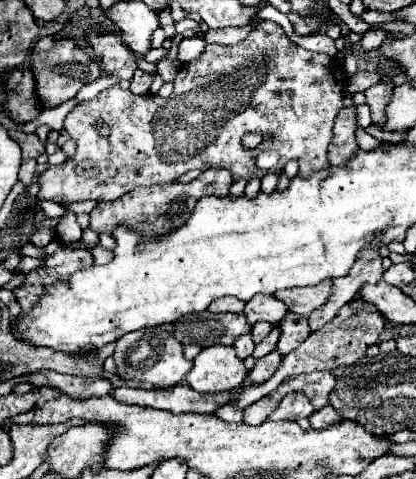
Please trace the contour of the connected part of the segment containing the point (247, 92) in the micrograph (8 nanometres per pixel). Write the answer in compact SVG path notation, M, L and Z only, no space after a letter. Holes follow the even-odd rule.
M261 21L257 27L253 27L253 31L247 35L247 39L243 39L241 43L237 45L207 45L207 49L203 51L201 57L189 61L189 63L184 63L177 73L177 79L175 79L175 89L169 97L157 97L157 95L133 95L131 91L123 91L119 85L113 85L105 91L101 91L95 99L91 101L81 101L73 107L73 111L65 117L65 131L69 133L69 137L75 139L77 143L77 151L73 157L69 157L65 163L61 165L51 165L47 171L43 171L37 179L39 183L39 191L37 191L37 203L39 201L55 201L55 203L77 203L77 201L85 201L85 199L93 199L93 201L115 201L119 197L123 197L125 193L129 193L131 189L139 187L139 185L155 185L155 183L175 183L179 181L181 175L185 175L187 171L191 169L227 169L231 171L233 175L233 181L239 181L239 179L253 179L253 177L259 177L263 179L267 173L279 173L285 163L289 163L291 159L297 159L299 161L299 177L311 177L313 173L321 171L321 169L329 169L329 159L327 159L327 147L329 147L329 141L333 137L333 121L337 117L337 113L341 111L341 97L343 97L343 83L345 83L345 73L343 69L335 63L335 59L331 59L329 55L319 55L319 53L313 53L313 51L307 51L299 45L295 45L287 35L285 31L281 29L281 25L273 23L273 21ZM95 121L101 121L109 127L109 137L103 137L99 133L99 127L93 125ZM245 133L259 133L263 135L263 141L255 147L255 149L245 149L241 139ZM263 151L277 151L281 155L277 167L273 169L267 169L265 173L257 167L257 155L263 153Z

